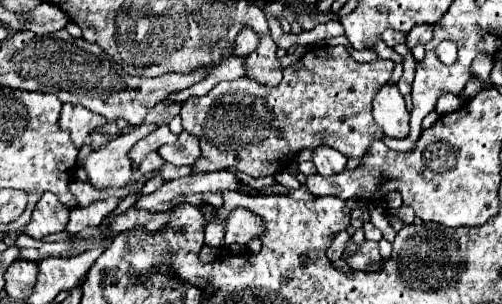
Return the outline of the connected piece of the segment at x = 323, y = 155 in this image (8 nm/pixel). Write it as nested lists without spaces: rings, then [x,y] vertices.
[[[320,143],[318,147],[312,149],[312,163],[316,165],[318,173],[324,177],[334,175],[338,171],[344,171],[346,161],[348,159],[340,151],[334,151],[332,147],[326,147],[324,143]]]

